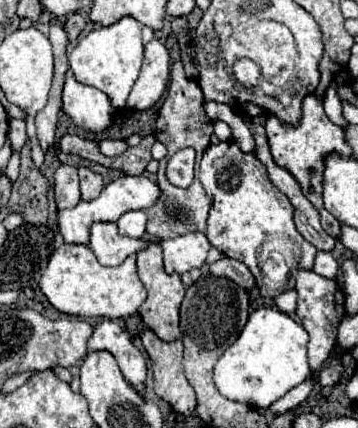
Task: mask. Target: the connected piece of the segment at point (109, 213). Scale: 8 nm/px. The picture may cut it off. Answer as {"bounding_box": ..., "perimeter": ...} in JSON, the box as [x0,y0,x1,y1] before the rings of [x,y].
{"bounding_box":[59,174,161,244],"perimeter":[[[123,174],[117,180],[109,182],[103,188],[103,192],[99,194],[99,198],[95,198],[91,202],[81,200],[75,208],[61,210],[59,212],[59,234],[69,244],[87,244],[89,242],[89,226],[93,222],[109,222],[109,220],[117,222],[129,210],[145,210],[145,208],[153,206],[159,196],[161,196],[161,190],[149,176],[145,176],[145,174],[141,174],[141,176]]]}

